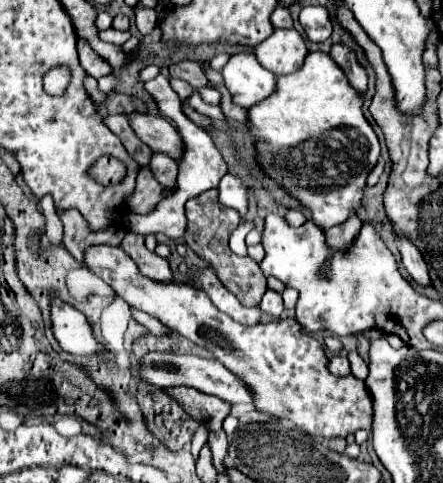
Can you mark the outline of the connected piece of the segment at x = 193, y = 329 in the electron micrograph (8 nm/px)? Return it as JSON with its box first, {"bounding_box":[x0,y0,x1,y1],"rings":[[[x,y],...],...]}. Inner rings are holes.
{"bounding_box":[84,245,372,439],"rings":[[[94,245],[86,249],[84,259],[88,269],[104,279],[130,307],[156,317],[168,329],[214,351],[220,363],[232,369],[232,373],[238,373],[238,377],[244,377],[252,385],[252,393],[256,393],[256,409],[278,419],[288,419],[310,435],[322,435],[326,439],[346,437],[358,429],[372,431],[372,399],[364,381],[354,375],[332,375],[322,345],[304,333],[296,319],[288,317],[252,327],[240,325],[218,311],[210,297],[192,283],[156,283],[144,277],[122,247]]]}

